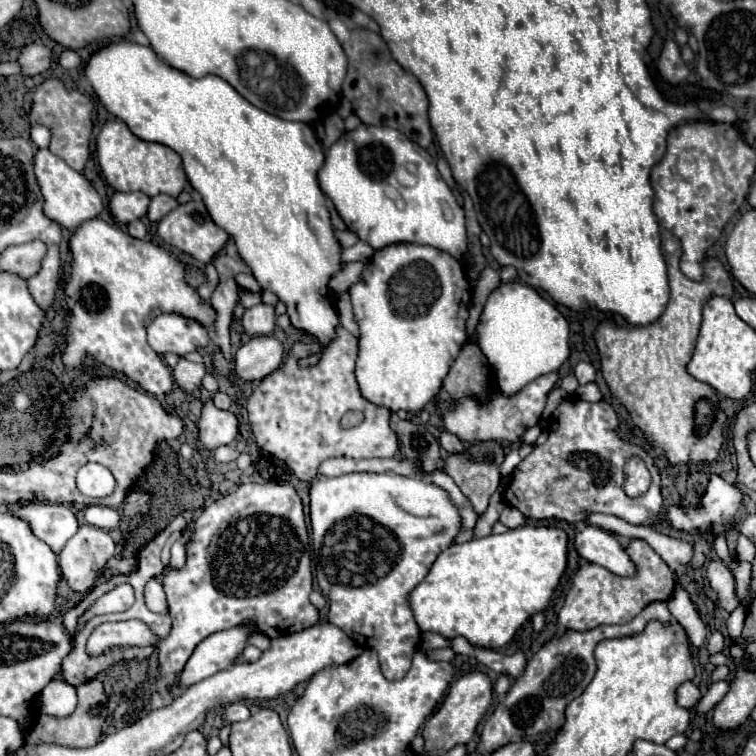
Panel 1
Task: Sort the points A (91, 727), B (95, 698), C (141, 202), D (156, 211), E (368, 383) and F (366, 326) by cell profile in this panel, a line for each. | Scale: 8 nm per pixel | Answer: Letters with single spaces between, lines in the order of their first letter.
A B
C
D
E F

